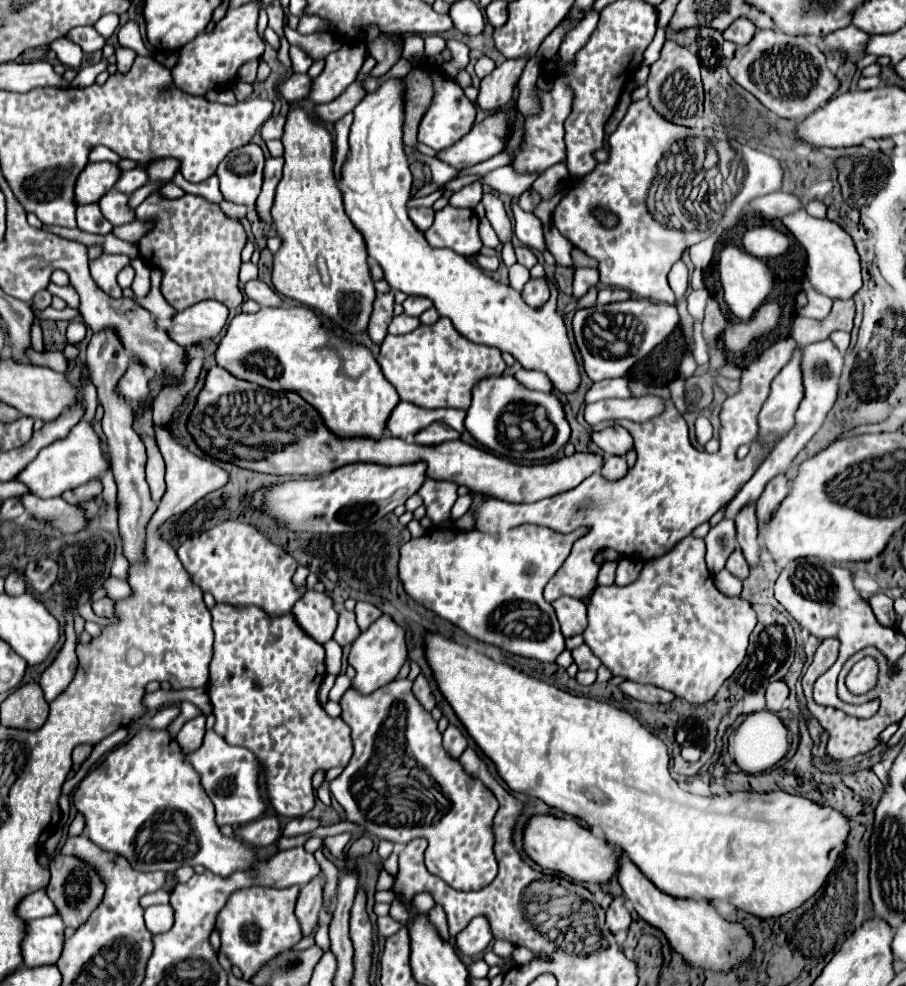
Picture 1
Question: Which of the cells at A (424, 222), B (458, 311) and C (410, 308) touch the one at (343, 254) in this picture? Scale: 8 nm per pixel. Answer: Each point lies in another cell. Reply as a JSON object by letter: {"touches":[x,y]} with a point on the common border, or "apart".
{"A":"apart","B":{"touches":[350,219]},"C":"apart"}

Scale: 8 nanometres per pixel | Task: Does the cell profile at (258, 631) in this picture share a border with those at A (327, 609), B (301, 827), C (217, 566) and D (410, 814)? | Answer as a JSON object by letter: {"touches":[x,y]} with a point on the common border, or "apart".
{"A":{"touches":[304,631]},"B":{"touches":[300,815]},"C":{"touches":[254,606]},"D":{"touches":[351,739]}}

